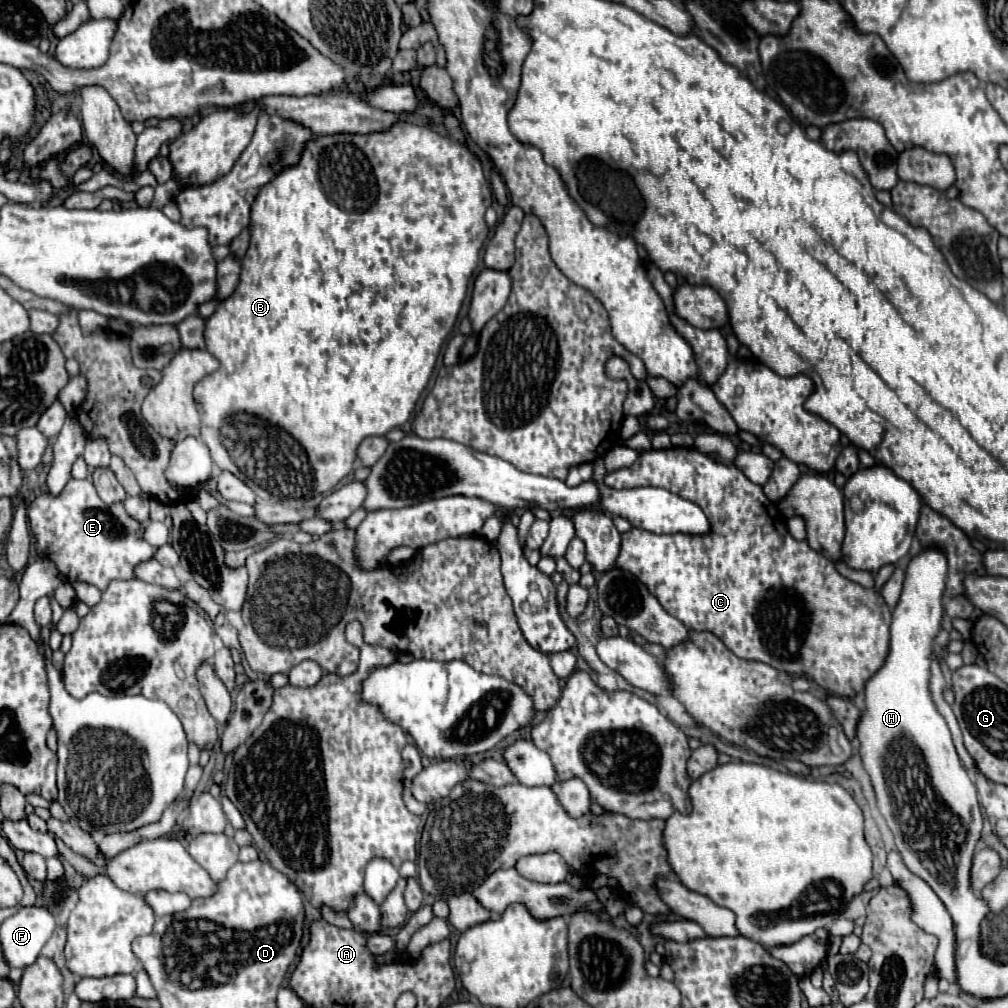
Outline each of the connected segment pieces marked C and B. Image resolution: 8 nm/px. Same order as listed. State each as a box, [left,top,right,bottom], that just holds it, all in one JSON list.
[[605,447,893,699],[195,123,493,499]]

